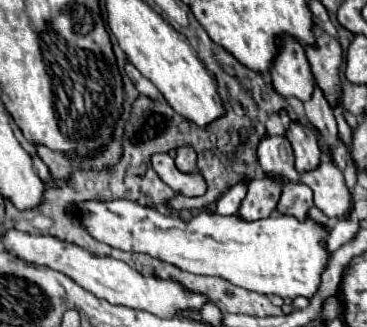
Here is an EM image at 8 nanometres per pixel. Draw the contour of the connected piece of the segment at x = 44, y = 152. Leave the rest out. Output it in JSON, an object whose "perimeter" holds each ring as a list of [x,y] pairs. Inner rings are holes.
{"perimeter":[[[35,146],[35,150],[37,150],[37,156],[49,166],[51,174],[55,174],[57,178],[65,178],[65,180],[69,178],[69,174],[71,174],[71,162],[69,162],[69,158],[65,158],[59,152],[53,152],[47,146]]]}

